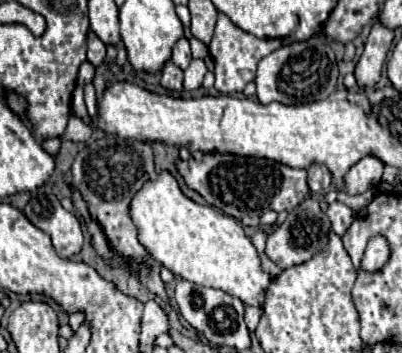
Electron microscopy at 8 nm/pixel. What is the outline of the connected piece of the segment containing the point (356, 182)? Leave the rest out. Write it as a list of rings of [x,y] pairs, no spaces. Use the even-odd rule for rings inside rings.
[[[365,157],[359,163],[355,163],[345,175],[345,193],[357,195],[371,187],[377,187],[381,183],[381,175],[383,175],[383,163],[375,157]]]

